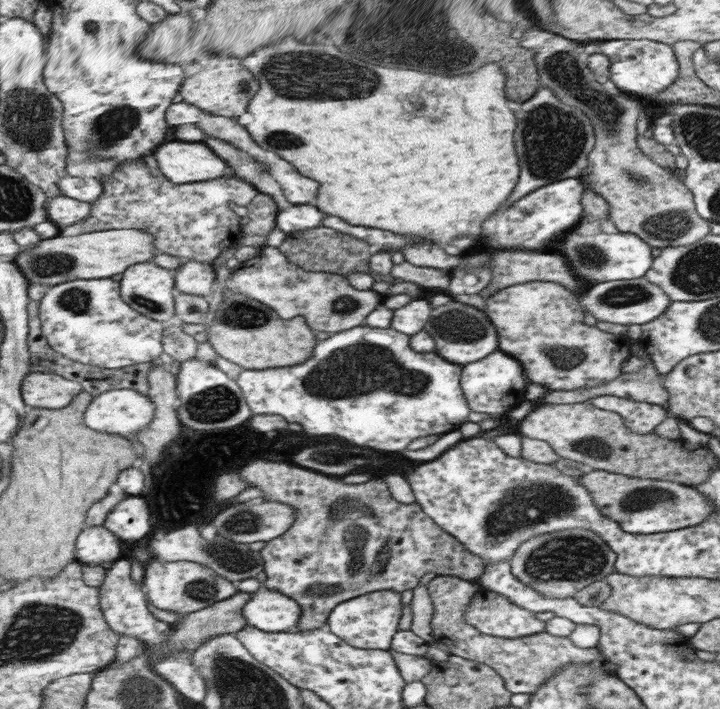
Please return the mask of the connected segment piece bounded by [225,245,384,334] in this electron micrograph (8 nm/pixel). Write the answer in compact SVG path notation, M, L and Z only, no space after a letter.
M264 246L258 256L242 264L231 266L232 274L226 281L231 291L238 291L272 308L280 318L288 320L304 317L318 332L339 333L365 324L367 318L382 304L384 297L376 291L354 288L344 275L311 272L290 263L277 248Z

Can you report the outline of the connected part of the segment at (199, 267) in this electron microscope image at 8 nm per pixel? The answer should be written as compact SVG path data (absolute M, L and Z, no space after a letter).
M186 260L176 270L176 283L182 293L197 294L205 298L210 289L214 288L212 283L216 280L212 264L203 264L194 260Z

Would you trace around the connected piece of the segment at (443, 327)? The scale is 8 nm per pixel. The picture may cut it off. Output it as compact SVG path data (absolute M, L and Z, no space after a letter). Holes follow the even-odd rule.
M450 302L432 310L432 322L424 326L428 334L435 339L435 352L442 355L448 362L467 365L472 362L482 361L490 356L494 350L498 351L498 336L492 322L474 306L466 306L462 302ZM460 304L460 306L458 306Z

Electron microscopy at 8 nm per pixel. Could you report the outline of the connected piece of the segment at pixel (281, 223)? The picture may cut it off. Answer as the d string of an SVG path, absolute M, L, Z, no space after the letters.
M290 205L277 212L276 227L281 228L285 234L299 235L302 231L322 226L324 217L326 214L322 214L317 206Z

